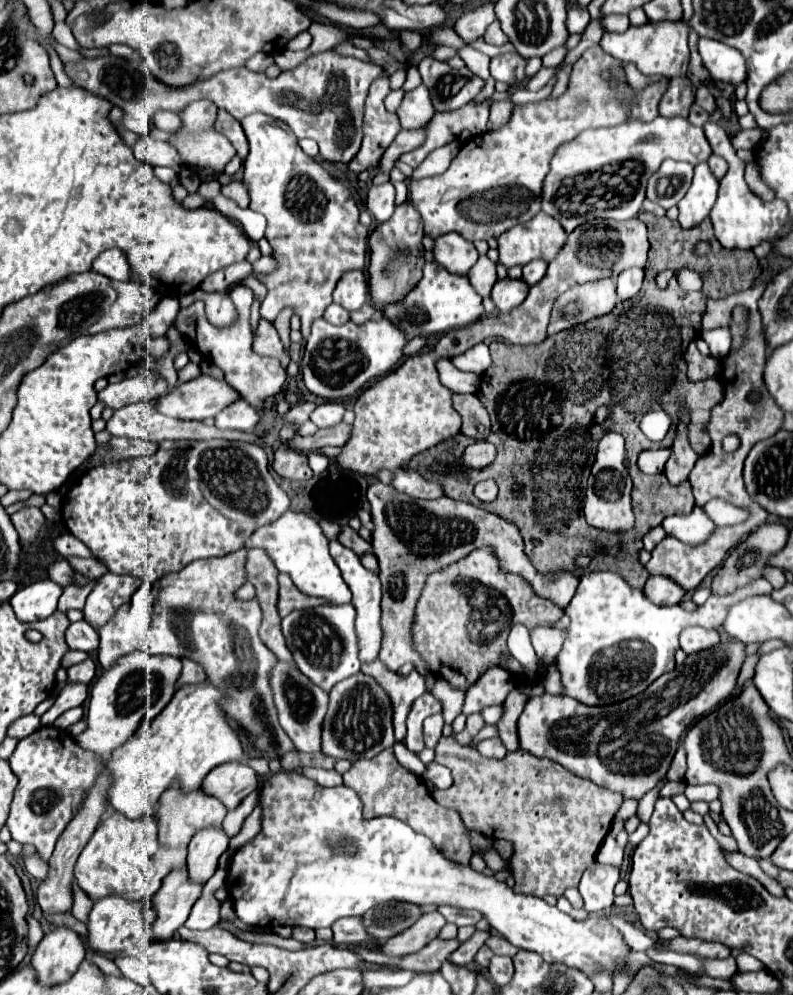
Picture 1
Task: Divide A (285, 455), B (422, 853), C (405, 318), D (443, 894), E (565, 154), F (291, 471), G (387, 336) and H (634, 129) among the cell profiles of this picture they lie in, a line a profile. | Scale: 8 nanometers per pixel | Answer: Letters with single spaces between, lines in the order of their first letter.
A F
B D
C
E H
G

